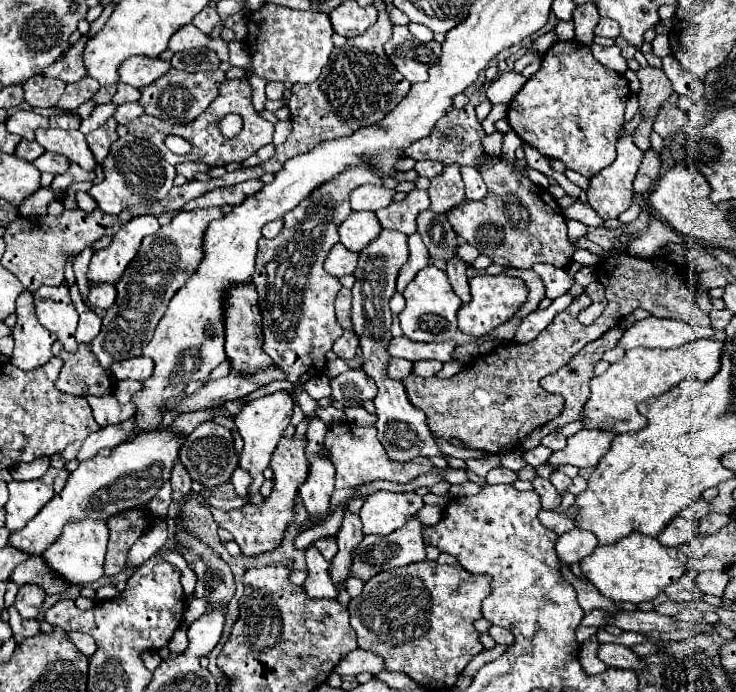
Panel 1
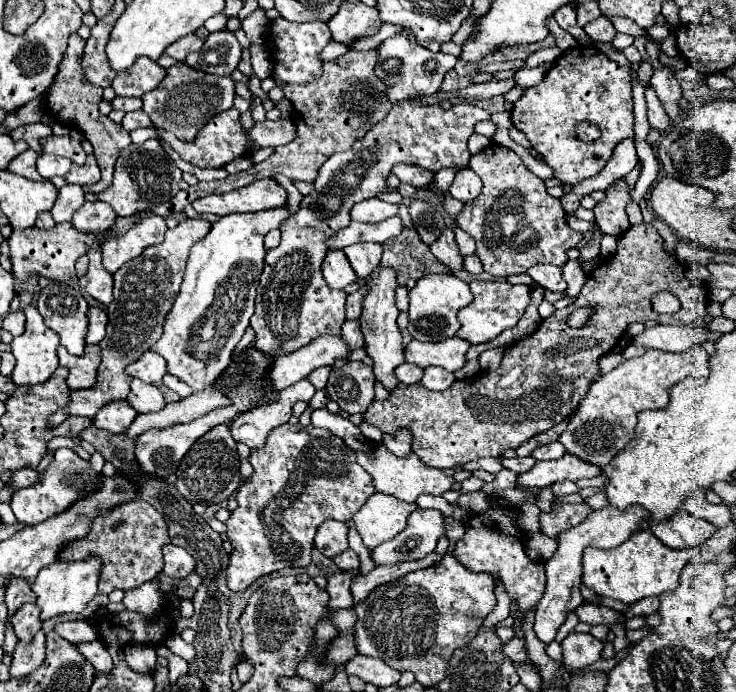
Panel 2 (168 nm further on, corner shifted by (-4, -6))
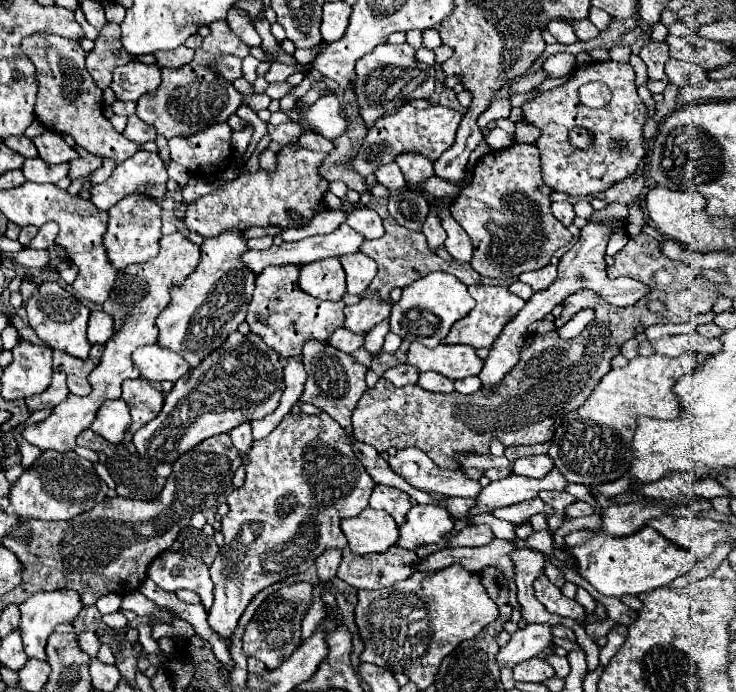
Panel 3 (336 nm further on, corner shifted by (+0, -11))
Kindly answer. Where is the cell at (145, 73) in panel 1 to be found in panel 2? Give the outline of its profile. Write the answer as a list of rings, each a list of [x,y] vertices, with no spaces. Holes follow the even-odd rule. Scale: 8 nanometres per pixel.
[[[140,57],[134,61],[132,67],[116,75],[116,79],[112,81],[112,87],[116,95],[142,97],[144,93],[156,89],[164,77],[166,77],[166,69],[162,69],[156,61],[148,57]]]

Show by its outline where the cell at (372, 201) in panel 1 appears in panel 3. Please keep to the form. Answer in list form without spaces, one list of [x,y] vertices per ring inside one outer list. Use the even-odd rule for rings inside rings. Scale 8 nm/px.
[[[358,208],[352,210],[346,218],[346,224],[350,228],[354,228],[356,232],[360,232],[364,238],[372,240],[372,238],[380,238],[384,234],[384,226],[382,226],[382,218],[376,214],[376,210],[372,208]]]

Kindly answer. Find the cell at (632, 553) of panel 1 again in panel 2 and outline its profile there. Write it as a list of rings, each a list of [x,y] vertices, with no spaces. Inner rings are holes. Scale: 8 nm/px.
[[[650,529],[636,531],[628,541],[614,549],[586,547],[582,559],[582,583],[596,595],[612,597],[622,603],[634,603],[644,597],[658,597],[664,591],[672,591],[678,583],[678,575],[690,557],[698,555],[698,549],[670,549]]]

